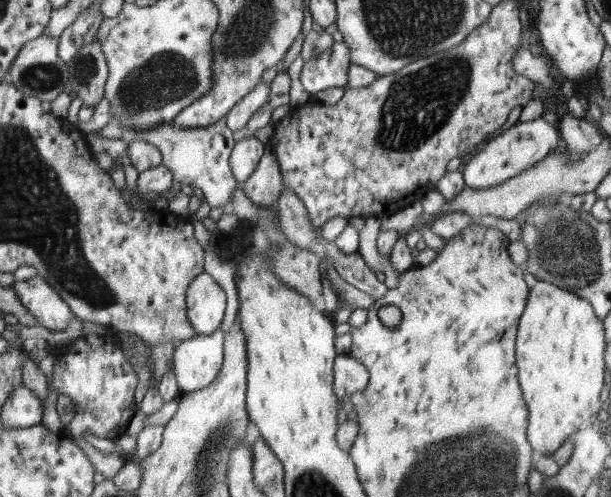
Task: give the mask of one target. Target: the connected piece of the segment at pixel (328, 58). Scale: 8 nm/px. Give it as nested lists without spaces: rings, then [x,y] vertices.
[[[334,42],[315,59],[308,60],[299,77],[303,89],[311,95],[335,87],[347,87],[348,69],[352,61],[345,42]]]

